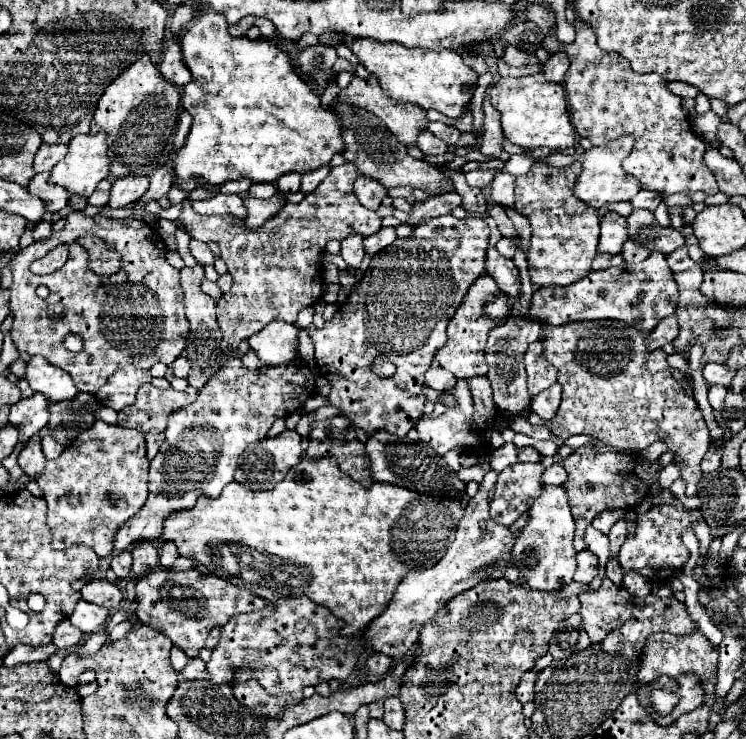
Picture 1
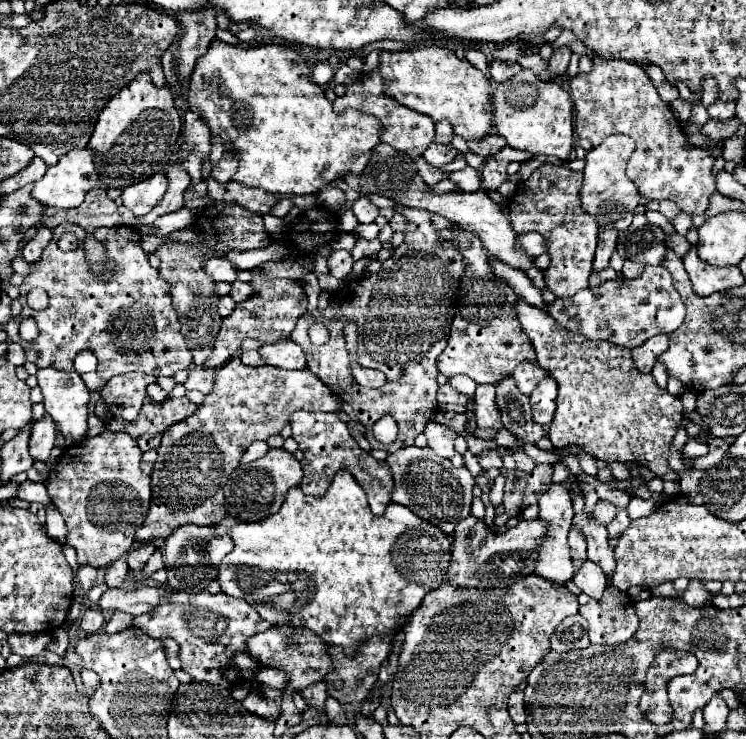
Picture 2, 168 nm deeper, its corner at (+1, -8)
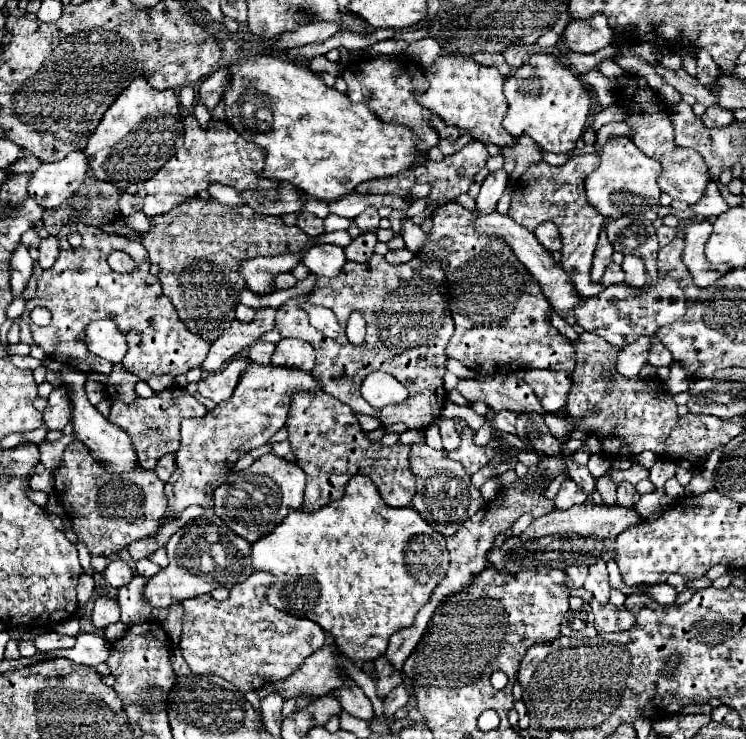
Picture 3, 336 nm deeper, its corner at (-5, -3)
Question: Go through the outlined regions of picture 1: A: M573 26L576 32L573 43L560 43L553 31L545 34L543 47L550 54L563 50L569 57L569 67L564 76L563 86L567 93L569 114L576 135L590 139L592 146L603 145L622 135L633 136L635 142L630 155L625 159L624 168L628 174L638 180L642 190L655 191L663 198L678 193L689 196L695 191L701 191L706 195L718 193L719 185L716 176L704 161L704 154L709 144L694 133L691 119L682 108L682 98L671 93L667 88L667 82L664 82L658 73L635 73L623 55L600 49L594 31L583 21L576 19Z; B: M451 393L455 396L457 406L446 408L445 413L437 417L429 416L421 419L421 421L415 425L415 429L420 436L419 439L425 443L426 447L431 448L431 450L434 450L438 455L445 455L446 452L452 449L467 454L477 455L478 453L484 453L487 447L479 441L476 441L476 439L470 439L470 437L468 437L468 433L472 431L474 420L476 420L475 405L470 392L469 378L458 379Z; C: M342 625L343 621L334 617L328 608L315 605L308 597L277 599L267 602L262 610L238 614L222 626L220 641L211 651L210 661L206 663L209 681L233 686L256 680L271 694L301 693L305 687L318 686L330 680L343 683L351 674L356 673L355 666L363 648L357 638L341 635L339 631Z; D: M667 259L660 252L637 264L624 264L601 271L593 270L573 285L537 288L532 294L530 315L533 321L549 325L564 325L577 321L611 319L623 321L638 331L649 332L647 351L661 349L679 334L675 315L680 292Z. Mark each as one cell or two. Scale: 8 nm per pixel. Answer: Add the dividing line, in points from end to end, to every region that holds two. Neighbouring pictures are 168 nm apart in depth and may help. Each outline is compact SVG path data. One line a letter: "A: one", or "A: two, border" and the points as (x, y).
A: one
B: one
C: one
D: two, border (674, 314), (666, 316), (649, 332)

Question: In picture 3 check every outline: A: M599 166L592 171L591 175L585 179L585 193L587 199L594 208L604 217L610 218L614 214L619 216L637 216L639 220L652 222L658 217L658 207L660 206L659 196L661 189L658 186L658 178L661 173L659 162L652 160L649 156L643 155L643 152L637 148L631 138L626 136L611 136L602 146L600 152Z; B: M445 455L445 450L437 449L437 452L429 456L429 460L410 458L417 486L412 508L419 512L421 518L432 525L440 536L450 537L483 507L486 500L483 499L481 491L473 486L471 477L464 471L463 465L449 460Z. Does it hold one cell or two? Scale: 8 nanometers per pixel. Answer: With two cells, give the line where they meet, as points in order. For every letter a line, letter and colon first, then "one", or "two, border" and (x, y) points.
A: one
B: one

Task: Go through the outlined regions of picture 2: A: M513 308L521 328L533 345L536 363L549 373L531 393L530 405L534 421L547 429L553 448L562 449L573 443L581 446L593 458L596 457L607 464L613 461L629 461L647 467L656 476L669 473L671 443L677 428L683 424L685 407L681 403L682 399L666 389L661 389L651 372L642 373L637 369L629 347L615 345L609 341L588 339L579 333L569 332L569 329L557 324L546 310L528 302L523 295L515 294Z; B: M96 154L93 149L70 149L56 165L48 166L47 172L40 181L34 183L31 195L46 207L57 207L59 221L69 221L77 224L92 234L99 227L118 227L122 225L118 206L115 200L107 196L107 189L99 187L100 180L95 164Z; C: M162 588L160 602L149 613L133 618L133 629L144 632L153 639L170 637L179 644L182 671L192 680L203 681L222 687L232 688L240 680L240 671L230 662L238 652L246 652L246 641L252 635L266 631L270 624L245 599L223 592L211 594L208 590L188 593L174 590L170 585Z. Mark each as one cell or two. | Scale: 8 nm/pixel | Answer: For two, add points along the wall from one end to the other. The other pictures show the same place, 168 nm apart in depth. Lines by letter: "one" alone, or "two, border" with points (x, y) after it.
A: two, border (549, 376), (556, 382), (557, 396), (554, 414), (547, 428)
B: two, border (98, 187), (94, 187), (77, 206), (60, 210)
C: one

